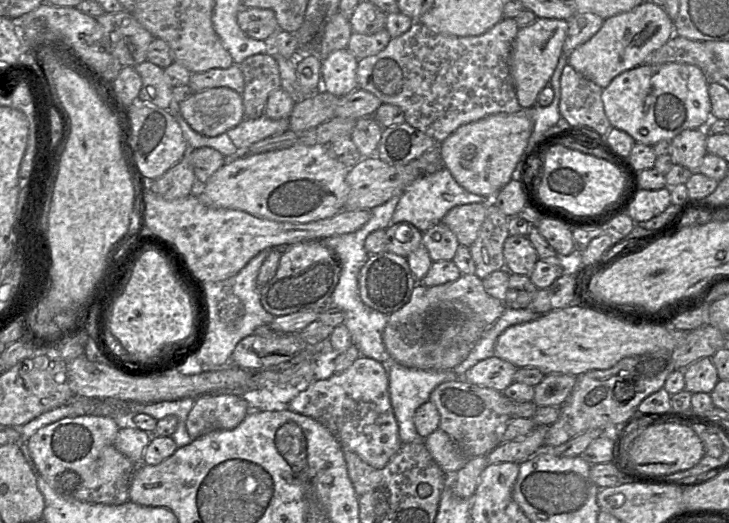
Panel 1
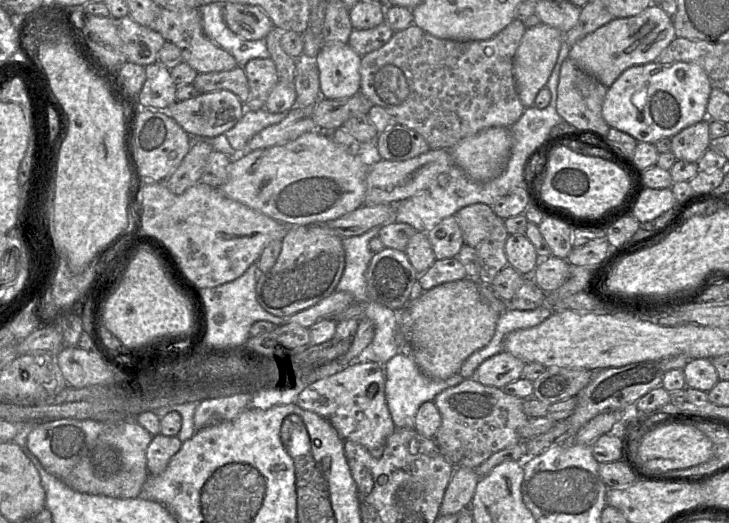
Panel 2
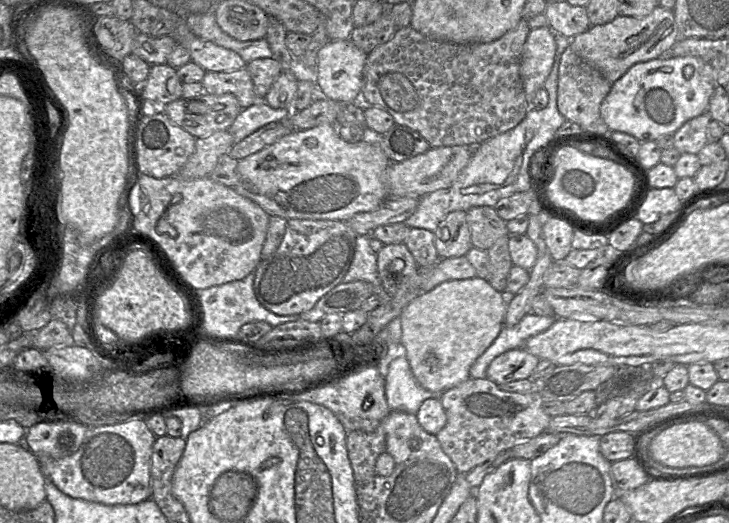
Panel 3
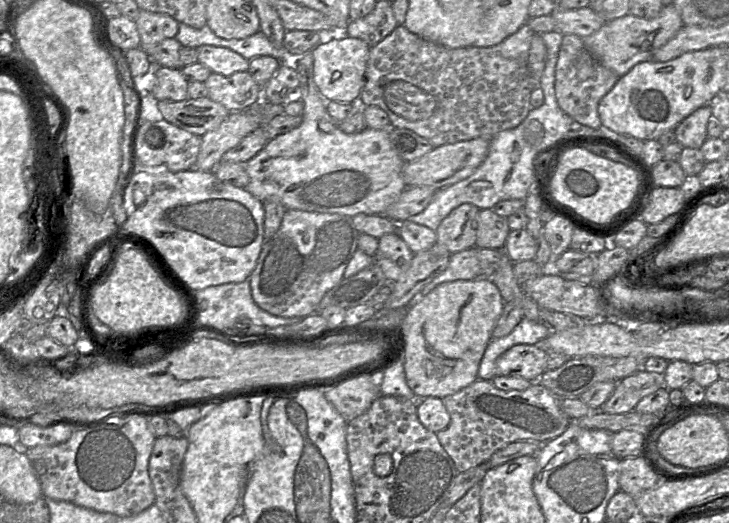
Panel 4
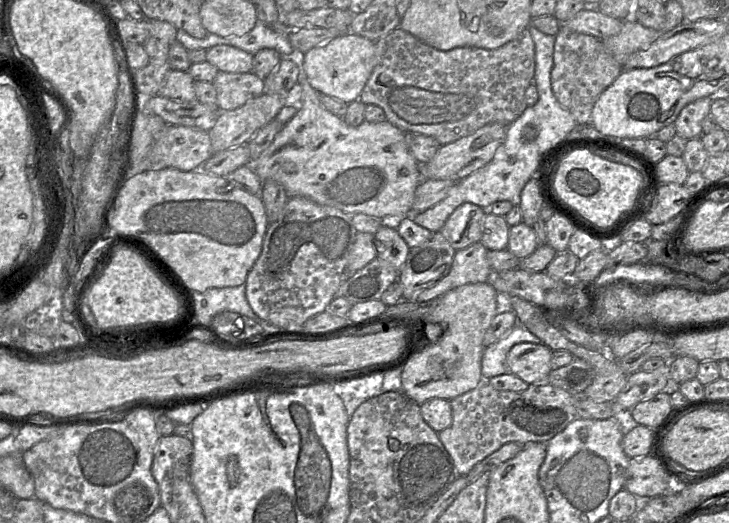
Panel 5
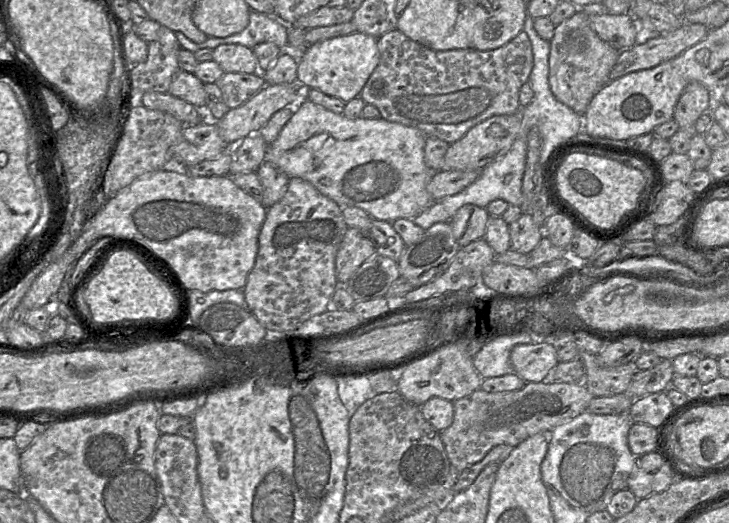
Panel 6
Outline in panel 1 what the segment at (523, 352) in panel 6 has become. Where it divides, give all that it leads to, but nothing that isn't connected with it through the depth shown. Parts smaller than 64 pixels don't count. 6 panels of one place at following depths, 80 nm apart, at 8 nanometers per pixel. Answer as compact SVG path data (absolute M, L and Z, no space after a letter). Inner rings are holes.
M492 356L478 362L469 369L464 377L466 381L482 387L503 392L514 381L517 367L512 363Z

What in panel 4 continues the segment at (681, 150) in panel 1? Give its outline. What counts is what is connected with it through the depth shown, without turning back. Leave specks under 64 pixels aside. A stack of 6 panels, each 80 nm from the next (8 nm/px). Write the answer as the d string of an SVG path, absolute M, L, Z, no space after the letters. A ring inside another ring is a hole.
M709 105L694 111L674 129L676 142L684 148L700 149L708 138L707 123L711 117L712 112Z

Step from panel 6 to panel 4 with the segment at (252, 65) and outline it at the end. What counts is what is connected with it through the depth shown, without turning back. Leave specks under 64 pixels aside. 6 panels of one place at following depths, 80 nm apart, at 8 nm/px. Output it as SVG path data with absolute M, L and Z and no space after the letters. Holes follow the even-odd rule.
M202 45L197 47L198 63L208 67L212 73L230 76L249 69L249 62L237 52L220 46Z

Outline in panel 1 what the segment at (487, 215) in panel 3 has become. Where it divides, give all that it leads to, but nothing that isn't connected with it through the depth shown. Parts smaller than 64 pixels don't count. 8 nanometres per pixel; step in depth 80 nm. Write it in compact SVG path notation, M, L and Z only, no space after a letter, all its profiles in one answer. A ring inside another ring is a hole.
M482 203L459 205L448 211L441 222L455 233L461 245L470 247L478 236L486 211Z

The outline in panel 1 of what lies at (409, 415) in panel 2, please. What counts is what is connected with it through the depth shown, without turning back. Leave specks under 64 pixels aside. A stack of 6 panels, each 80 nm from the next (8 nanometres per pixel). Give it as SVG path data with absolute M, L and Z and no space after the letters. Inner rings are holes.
M391 361L387 364L387 374L389 379L389 394L395 418L398 423L399 437L403 444L424 440L415 427L414 416L417 409L430 399L432 391L440 384L455 381L460 377L454 370L431 371L405 367L399 363Z

